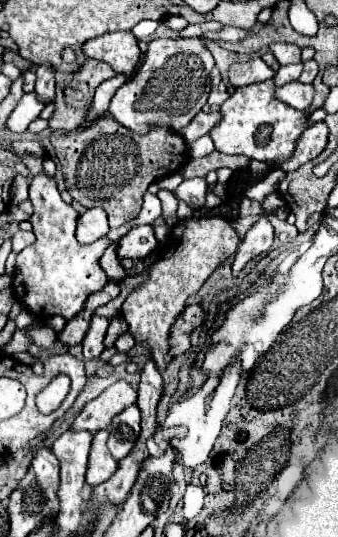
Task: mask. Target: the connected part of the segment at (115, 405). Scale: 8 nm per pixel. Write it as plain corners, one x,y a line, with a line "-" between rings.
119,380
111,384
107,390
103,390
95,400
85,404
85,408
73,420
71,430
87,430
95,434
103,428
109,428
111,418
135,402
137,402
137,390
125,380

